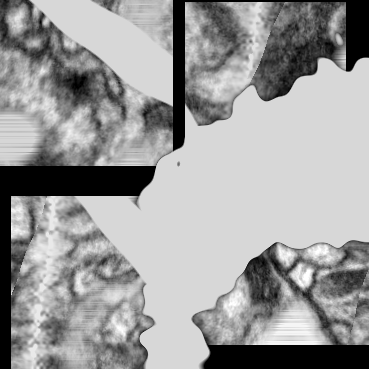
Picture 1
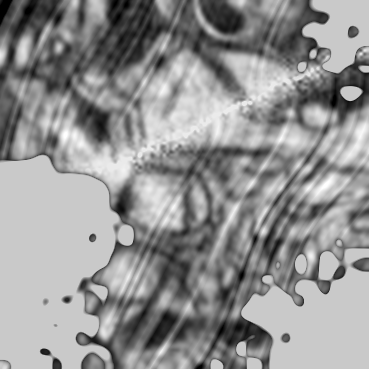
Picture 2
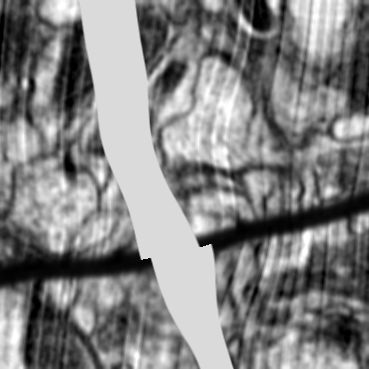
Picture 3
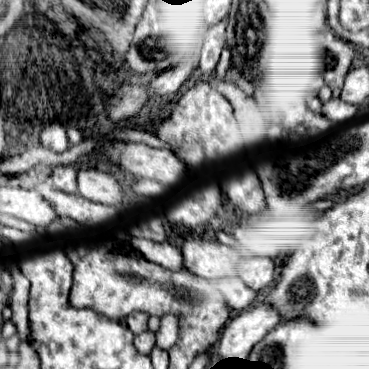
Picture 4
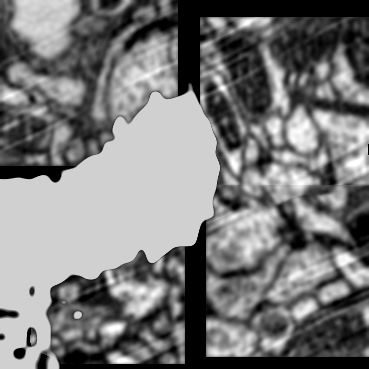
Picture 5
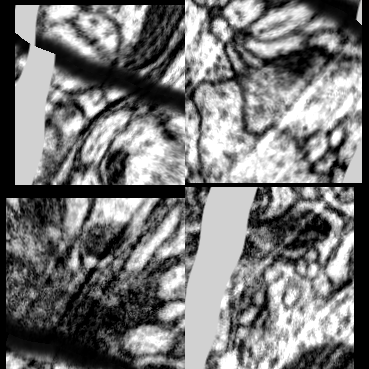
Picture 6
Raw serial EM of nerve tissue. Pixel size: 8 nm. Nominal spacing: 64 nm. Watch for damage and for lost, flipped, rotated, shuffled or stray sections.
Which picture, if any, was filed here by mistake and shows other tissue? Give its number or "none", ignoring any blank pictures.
none

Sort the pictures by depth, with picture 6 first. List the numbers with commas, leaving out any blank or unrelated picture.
6, 4, 1, 2, 3, 5

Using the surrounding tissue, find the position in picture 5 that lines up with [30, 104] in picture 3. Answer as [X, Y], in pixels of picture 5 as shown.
[288, 97]

